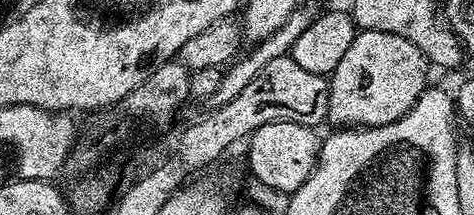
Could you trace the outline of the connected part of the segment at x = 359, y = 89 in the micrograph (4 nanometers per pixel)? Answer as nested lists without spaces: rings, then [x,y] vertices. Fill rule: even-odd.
[[[360,31],[329,76],[331,93],[327,99],[327,114],[330,123],[359,128],[392,124],[419,101],[420,94],[428,87],[427,68],[429,61],[413,40],[388,32]]]

